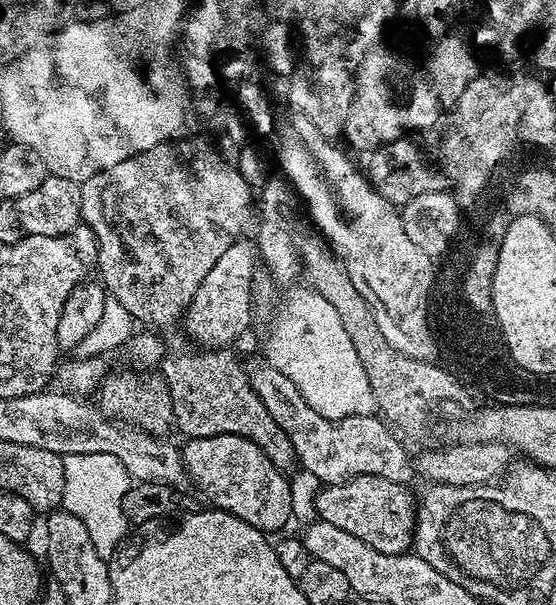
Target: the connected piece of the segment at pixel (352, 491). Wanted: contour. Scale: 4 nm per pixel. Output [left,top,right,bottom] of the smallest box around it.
[315,474,417,554]

